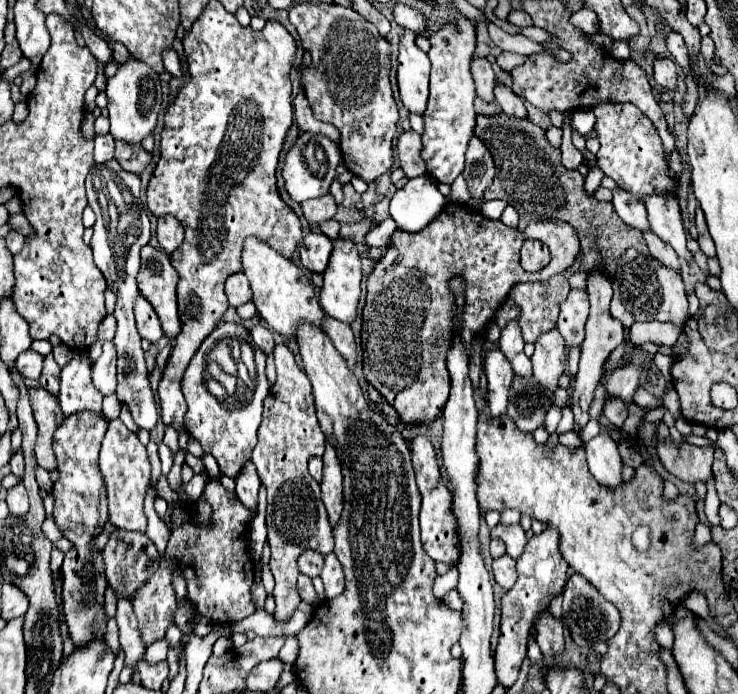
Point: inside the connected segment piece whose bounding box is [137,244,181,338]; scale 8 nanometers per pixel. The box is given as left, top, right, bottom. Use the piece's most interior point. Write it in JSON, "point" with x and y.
{"point":[157,280]}

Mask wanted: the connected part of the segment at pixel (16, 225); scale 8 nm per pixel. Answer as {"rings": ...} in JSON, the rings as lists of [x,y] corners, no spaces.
{"rings":[[[9,214],[7,224],[9,224],[13,230],[17,230],[19,234],[23,234],[23,236],[31,236],[31,234],[33,234],[31,224],[25,220],[23,214]]]}

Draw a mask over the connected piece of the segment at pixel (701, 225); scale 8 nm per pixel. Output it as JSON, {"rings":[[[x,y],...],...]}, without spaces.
{"rings":[[[697,208],[697,230],[699,230],[699,246],[701,250],[705,252],[705,256],[715,256],[715,244],[713,244],[713,238],[709,236],[709,230],[707,230],[707,224],[705,224],[705,216],[703,216],[703,210]]]}

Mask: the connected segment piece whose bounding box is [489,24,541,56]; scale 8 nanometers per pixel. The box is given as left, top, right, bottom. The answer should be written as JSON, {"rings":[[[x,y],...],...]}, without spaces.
{"rings":[[[489,24],[489,36],[495,42],[495,46],[499,46],[501,50],[509,50],[509,52],[525,54],[525,56],[541,50],[541,46],[537,42],[531,42],[529,38],[525,38],[521,34],[507,34],[501,28],[497,28],[495,24]]]}

